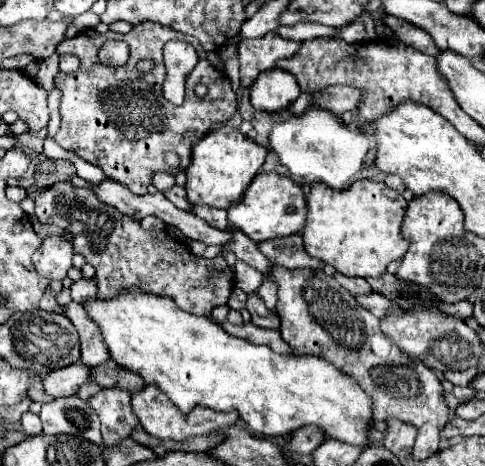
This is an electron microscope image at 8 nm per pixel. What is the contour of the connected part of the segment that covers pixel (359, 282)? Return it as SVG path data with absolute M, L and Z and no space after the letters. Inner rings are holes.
M336 274L334 278L336 278L336 282L340 286L344 286L354 296L358 296L358 294L372 294L374 292L372 286L364 278L348 278L348 276L342 276L342 274Z

